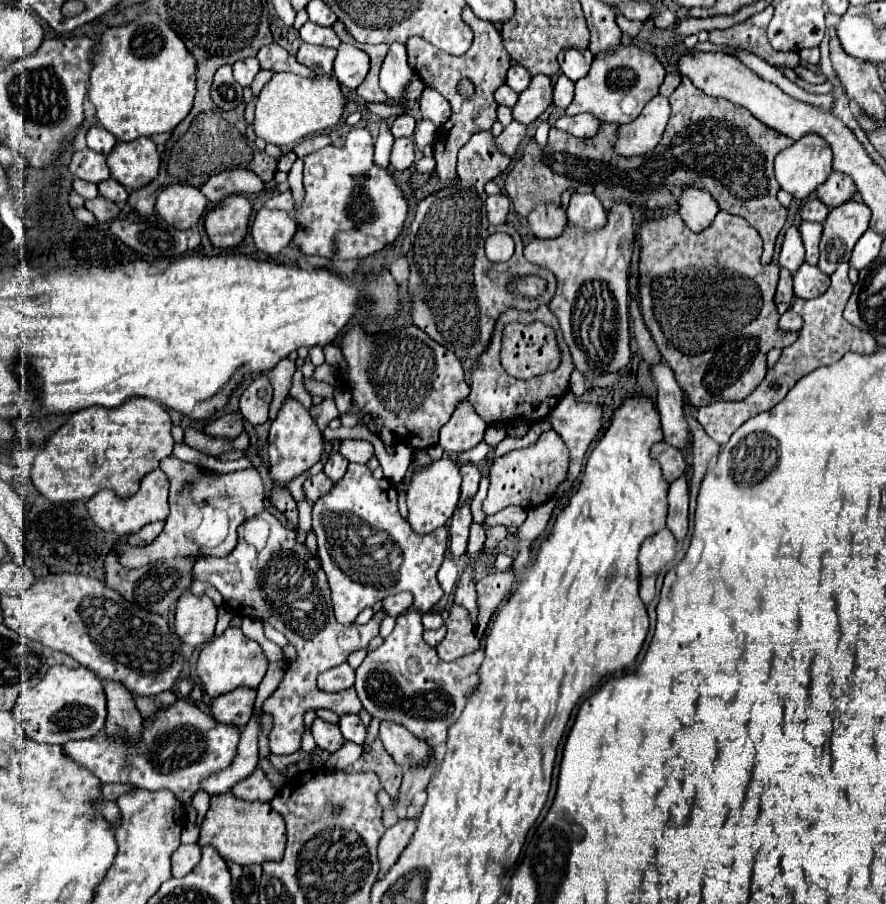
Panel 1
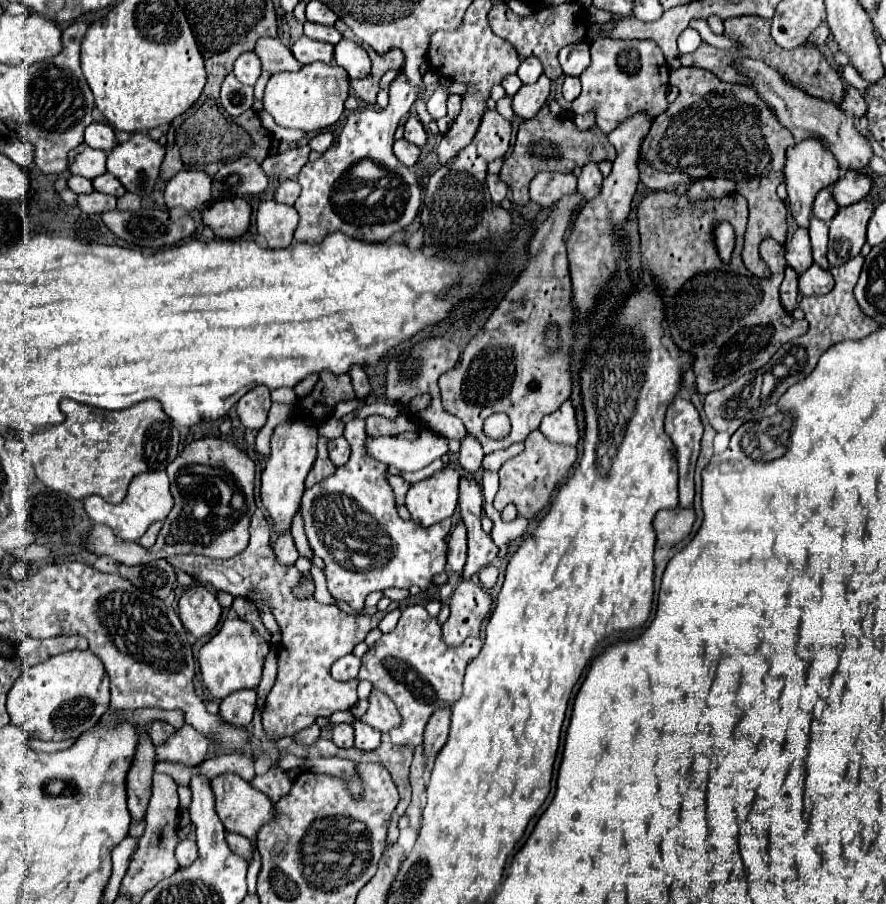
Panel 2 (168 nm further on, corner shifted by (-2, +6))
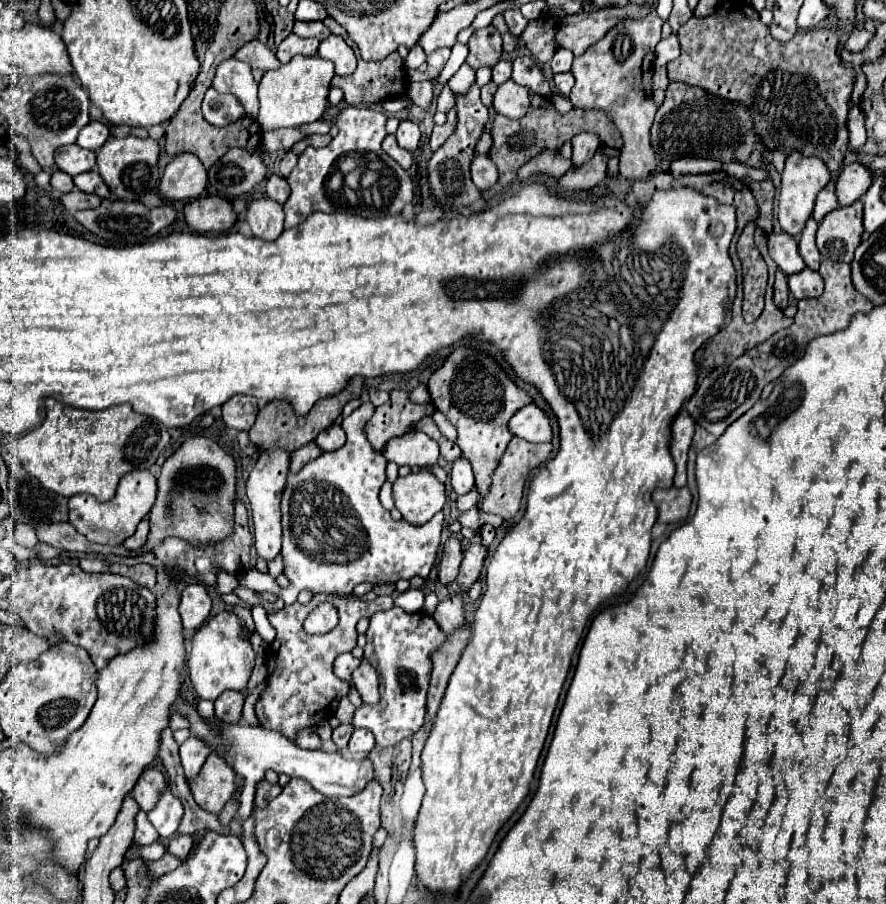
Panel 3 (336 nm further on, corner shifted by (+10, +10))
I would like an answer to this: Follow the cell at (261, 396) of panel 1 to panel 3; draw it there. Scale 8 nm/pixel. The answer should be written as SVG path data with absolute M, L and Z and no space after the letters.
M238 394L222 406L222 420L228 428L234 430L250 430L256 420L256 414L258 414L256 398L246 394Z

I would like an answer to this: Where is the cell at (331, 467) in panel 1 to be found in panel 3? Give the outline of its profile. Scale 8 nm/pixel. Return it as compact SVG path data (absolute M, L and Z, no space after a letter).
M332 424L332 426L328 426L326 430L322 430L322 432L316 436L314 442L318 444L318 448L320 448L322 452L334 452L334 450L338 450L338 448L344 446L344 440L346 440L344 430L342 430L340 426Z

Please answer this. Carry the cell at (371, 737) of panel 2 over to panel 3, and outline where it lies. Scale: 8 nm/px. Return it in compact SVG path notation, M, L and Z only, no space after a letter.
M354 728L352 738L348 742L348 750L354 756L362 756L368 754L372 748L374 748L374 734L370 734L370 730L366 728Z

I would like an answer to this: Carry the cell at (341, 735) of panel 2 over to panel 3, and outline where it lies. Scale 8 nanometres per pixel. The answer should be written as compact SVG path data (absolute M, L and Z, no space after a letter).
M342 724L342 726L334 728L334 732L332 732L332 742L338 746L338 750L344 750L344 748L348 746L348 740L350 740L352 730L354 730L352 724Z

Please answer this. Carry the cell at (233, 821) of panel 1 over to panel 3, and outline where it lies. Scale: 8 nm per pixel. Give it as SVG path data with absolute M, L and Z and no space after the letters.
M208 754L190 790L200 808L218 816L238 790L236 772L230 766L226 766L226 762L218 758L218 754Z

